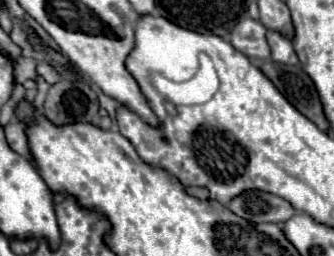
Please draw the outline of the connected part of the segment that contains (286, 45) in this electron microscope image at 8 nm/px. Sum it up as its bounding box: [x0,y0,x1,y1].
[267,30,297,64]

